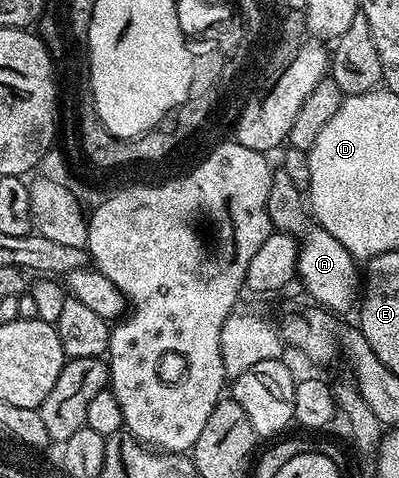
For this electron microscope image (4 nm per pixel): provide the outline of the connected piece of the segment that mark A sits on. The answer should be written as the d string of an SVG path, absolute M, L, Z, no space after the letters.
M283 167L273 170L267 196L267 214L270 215L273 228L277 232L291 233L299 241L297 276L311 297L317 300L315 302L338 315L344 315L351 306L353 308L360 295L357 260L334 235L330 235L322 226L316 224L304 206L304 195L297 191Z

